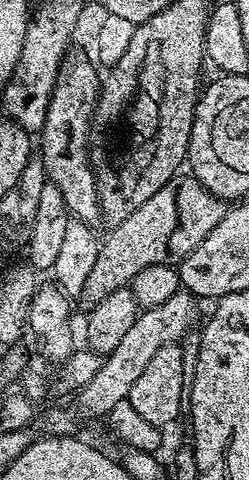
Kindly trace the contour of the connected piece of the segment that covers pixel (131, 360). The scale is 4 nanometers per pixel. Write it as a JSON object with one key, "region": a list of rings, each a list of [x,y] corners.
{"region":[[[181,290],[166,298],[162,306],[143,309],[137,315],[134,326],[130,326],[128,333],[122,337],[122,342],[118,342],[118,346],[114,346],[114,350],[107,356],[102,370],[98,370],[98,374],[94,374],[94,378],[90,378],[90,382],[86,382],[86,386],[75,393],[74,400],[80,407],[81,414],[88,420],[94,419],[95,416],[104,418],[110,410],[114,410],[114,406],[118,406],[118,402],[127,400],[130,386],[138,382],[150,358],[154,358],[154,354],[162,350],[162,346],[180,344],[184,340],[182,338],[196,316],[196,304],[197,297],[191,292]]]}

